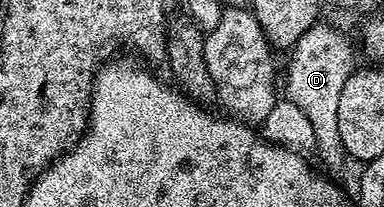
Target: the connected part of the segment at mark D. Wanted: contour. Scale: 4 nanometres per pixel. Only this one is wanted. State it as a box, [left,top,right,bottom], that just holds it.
[284,23,355,175]

